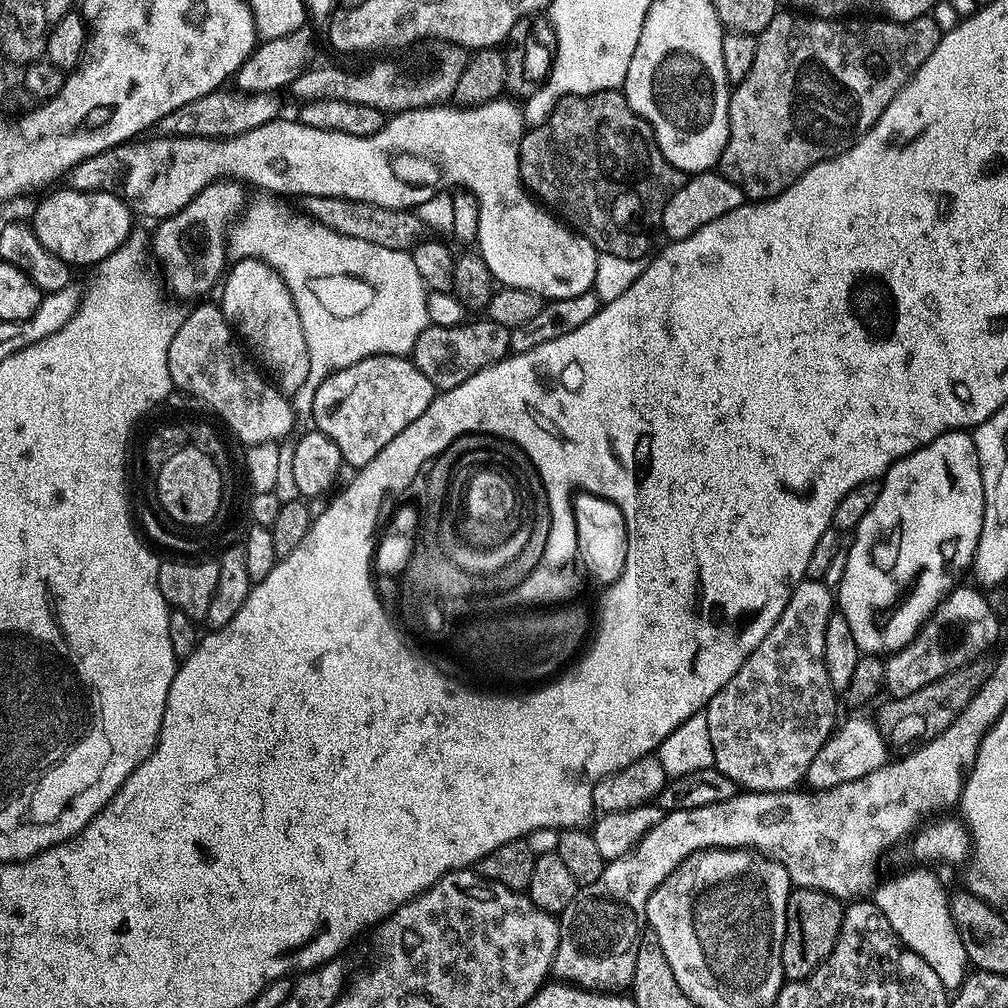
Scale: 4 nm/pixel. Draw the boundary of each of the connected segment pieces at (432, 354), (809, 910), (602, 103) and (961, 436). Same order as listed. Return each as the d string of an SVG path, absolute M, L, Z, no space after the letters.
M481 318L481 320L474 321L473 324L461 322L452 326L440 326L429 323L428 328L418 334L418 340L414 342L410 353L410 359L418 366L418 370L422 370L422 374L426 374L426 378L432 380L437 389L443 390L466 382L466 378L478 374L478 370L486 370L486 366L494 366L509 355L509 352L510 329L506 326L498 326L498 322L493 320Z
M793 887L788 894L786 934L782 942L782 970L785 981L804 980L834 950L845 905L836 896L813 888Z
M620 90L564 96L546 122L529 127L520 140L520 181L524 187L563 223L585 236L597 253L618 254L618 258L638 260L649 255L652 231L660 228L666 202L678 194L685 179L685 173L679 172L656 145L652 127L632 109Z
M967 431L947 432L934 442L922 446L917 452L911 452L908 456L903 456L897 464L888 467L887 472L882 477L878 502L870 506L866 518L858 522L854 530L854 539L849 548L849 557L846 558L845 573L842 574L841 582L838 585L838 612L850 622L850 634L854 634L854 642L858 642L861 653L864 654L891 654L904 648L919 632L920 627L932 617L932 612L943 600L948 597L948 593L957 587L956 575L959 572L967 573L972 566L972 559L978 546L978 538L982 534L982 518L984 517L984 483L980 473L980 463L976 447L971 435Z

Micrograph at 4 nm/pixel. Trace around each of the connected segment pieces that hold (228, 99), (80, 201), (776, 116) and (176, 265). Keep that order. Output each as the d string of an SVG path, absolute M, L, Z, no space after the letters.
M217 90L202 98L194 98L194 102L186 102L186 106L178 106L178 110L160 120L159 131L165 136L227 138L246 134L246 130L254 130L281 115L279 95L270 92L224 91Z
M67 186L62 190L49 191L49 196L37 206L36 213L30 217L34 234L38 234L38 242L42 242L50 254L62 258L68 265L95 266L114 254L134 231L134 213L124 201L109 192L79 192Z
M777 10L766 30L756 36L750 74L731 89L728 141L720 155L720 175L740 185L752 202L782 194L806 170L861 140L922 62L934 54L941 35L931 15L903 24L887 18L845 22Z
M218 180L206 186L206 190L197 194L182 210L163 217L157 223L160 225L157 226L156 233L151 233L150 248L155 259L156 256L160 259L169 280L180 295L202 298L212 287L217 287L226 270L226 235L230 223L245 203L243 190L245 191L239 183Z

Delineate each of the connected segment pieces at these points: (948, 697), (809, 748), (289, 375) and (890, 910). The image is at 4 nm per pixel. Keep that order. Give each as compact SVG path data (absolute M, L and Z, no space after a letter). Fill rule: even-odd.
M973 662L964 664L958 670L946 674L941 680L935 680L930 686L922 686L922 690L914 690L914 694L906 694L895 698L885 699L880 713L874 716L874 723L880 729L880 735L884 737L889 745L895 746L899 740L908 740L912 736L913 745L919 746L930 742L970 702L977 688L986 682L990 668L984 662Z
M807 578L801 580L793 588L790 594L790 602L786 602L786 610L782 610L782 614L778 618L778 622L774 622L770 634L766 634L766 638L762 638L762 642L758 642L758 646L748 655L746 662L742 662L738 674L734 674L734 678L730 678L730 682L726 682L726 686L722 686L722 690L718 690L718 694L714 694L714 698L708 703L706 711L710 722L710 746L714 746L714 767L722 774L726 774L726 778L739 782L747 791L787 792L795 789L799 785L796 783L799 780L803 781L807 777L810 762L814 762L814 754L818 754L818 750L822 750L822 746L828 741L828 737L832 735L837 727L836 700L838 704L838 693L832 689L830 674L826 674L826 662L824 661L826 626L833 614L833 589L827 586L823 580L810 580Z
M236 260L233 265L233 268L231 265L227 269L219 289L220 309L224 311L224 318L231 324L233 333L246 345L247 351L259 361L276 387L291 398L302 382L306 382L306 374L310 374L306 334L302 334L302 318L298 318L294 298L286 282L282 282L280 275L266 262Z
M912 868L893 880L877 883L874 889L874 903L882 914L886 914L886 922L894 926L898 938L912 952L917 952L947 989L955 989L963 984L966 974L950 976L950 970L962 970L967 973L970 965L968 955L962 946L962 938L952 921L950 892L940 885L940 880L932 872L924 868Z

